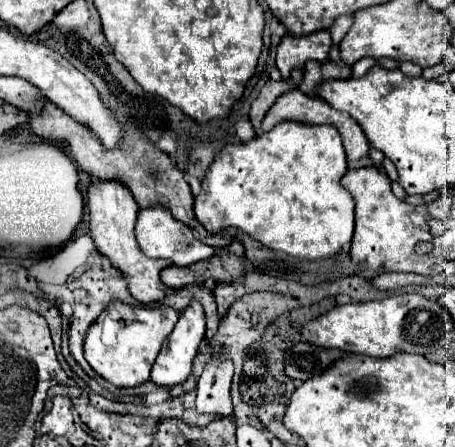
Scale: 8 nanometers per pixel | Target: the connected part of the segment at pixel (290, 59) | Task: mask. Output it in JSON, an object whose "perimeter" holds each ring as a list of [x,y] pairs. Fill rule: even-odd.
{"perimeter":[[[315,31],[307,37],[285,35],[277,49],[277,69],[283,79],[289,79],[293,69],[303,69],[307,61],[325,63],[329,59],[331,37],[329,31]]]}

